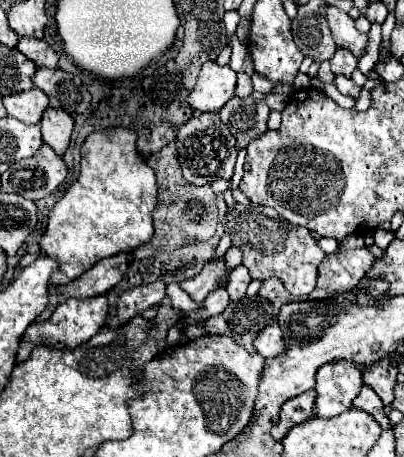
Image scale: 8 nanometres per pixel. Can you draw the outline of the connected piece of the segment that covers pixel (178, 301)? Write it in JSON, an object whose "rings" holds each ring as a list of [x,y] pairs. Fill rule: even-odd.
{"rings":[[[168,284],[168,296],[170,296],[172,308],[178,312],[190,312],[190,310],[202,308],[202,304],[192,304],[192,300],[188,300],[188,294],[182,292],[182,288],[178,288],[178,284]]]}

